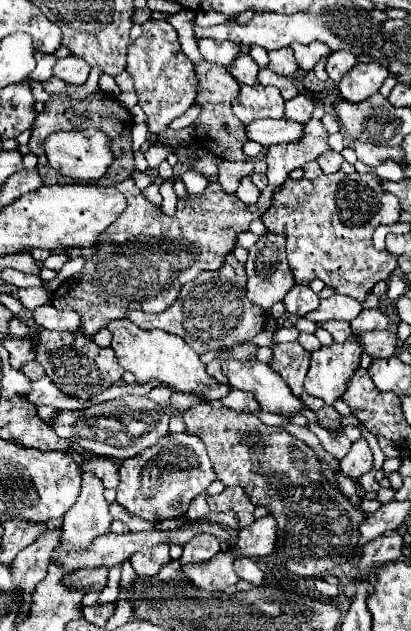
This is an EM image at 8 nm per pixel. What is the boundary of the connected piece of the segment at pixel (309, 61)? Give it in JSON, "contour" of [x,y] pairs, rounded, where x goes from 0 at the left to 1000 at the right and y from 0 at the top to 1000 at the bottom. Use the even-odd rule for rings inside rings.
{"contour":[[[759,67],[759,70],[745,70],[745,73],[710,70],[706,76],[715,79],[715,92],[720,92],[725,105],[730,105],[735,111],[749,111],[749,114],[764,111],[764,105],[769,105],[783,92],[803,89],[803,76],[793,76],[793,73],[779,70],[779,67]]]}

